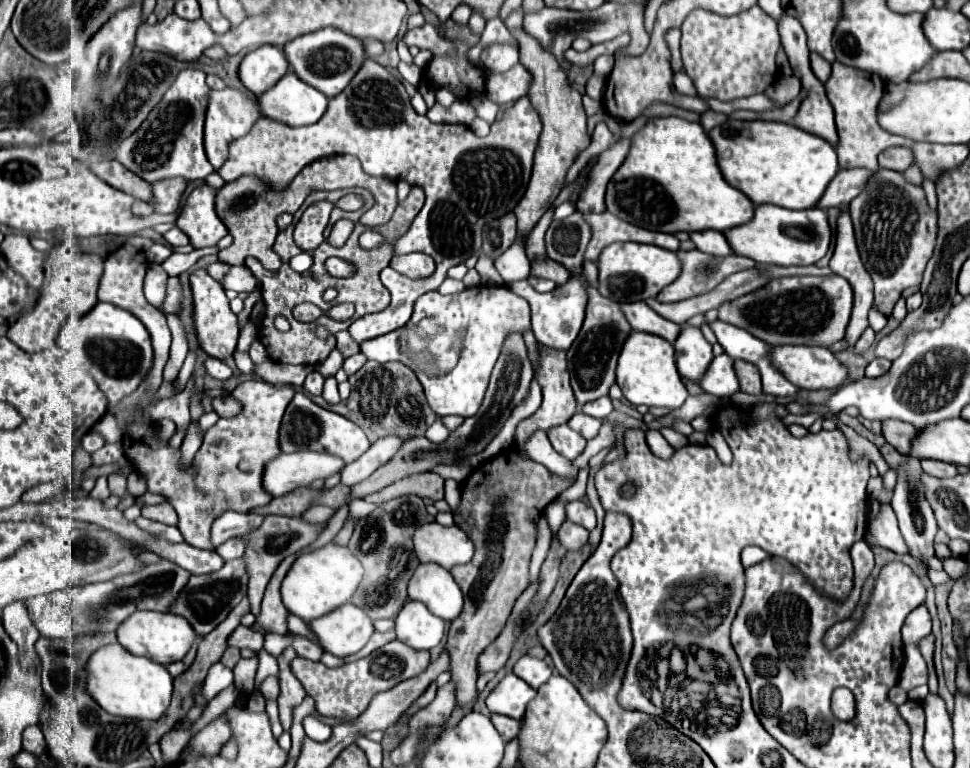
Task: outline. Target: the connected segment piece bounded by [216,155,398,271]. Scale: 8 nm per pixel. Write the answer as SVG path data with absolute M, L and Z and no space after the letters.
M334 155L334 157L324 157L324 159L314 161L312 165L304 167L300 175L294 177L294 181L286 187L286 191L272 191L270 187L266 187L266 183L262 183L254 175L248 175L248 177L244 175L236 181L226 183L222 189L218 189L216 211L218 211L218 217L222 219L222 223L226 223L230 235L234 237L234 243L228 249L220 251L218 259L228 265L242 265L244 259L248 255L252 255L268 271L278 271L282 267L282 259L272 249L276 233L278 233L276 217L280 213L296 213L300 209L300 205L304 203L304 199L310 195L310 191L316 191L316 189L334 191L334 189L350 189L350 187L370 189L376 197L376 205L364 213L364 219L362 219L364 225L374 227L374 225L386 223L398 205L396 181L390 181L386 177L368 175L362 169L360 161L354 159L354 155Z

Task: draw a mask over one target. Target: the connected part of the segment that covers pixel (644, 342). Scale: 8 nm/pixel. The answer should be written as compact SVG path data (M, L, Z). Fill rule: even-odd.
M640 331L630 333L630 339L626 339L626 347L622 347L622 355L618 359L616 381L624 397L634 407L646 405L646 407L680 409L688 397L686 385L682 383L682 377L676 367L674 347L666 339L658 335L650 335L650 333L640 333Z

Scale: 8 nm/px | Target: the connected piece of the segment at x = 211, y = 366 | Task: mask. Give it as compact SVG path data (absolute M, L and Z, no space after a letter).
M208 357L206 359L206 363L204 363L204 367L206 367L206 373L210 373L212 377L216 377L216 379L228 379L230 377L230 373L232 373L232 369L224 363L224 361L220 361L220 359L212 359L212 357Z

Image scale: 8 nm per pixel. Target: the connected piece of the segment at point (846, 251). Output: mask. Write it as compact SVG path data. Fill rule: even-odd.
M848 207L842 209L842 215L838 219L838 231L836 231L836 247L834 247L834 255L830 259L830 269L848 279L848 283L852 285L854 289L854 311L852 311L852 319L848 323L848 329L846 329L846 339L850 343L850 347L858 341L858 337L862 335L862 331L868 327L868 311L872 309L872 301L874 301L874 293L872 293L872 279L870 275L866 273L862 261L860 261L860 255L858 255L858 247L856 247L856 241L854 241L854 229L852 229L852 221L850 221L850 215L848 215Z

